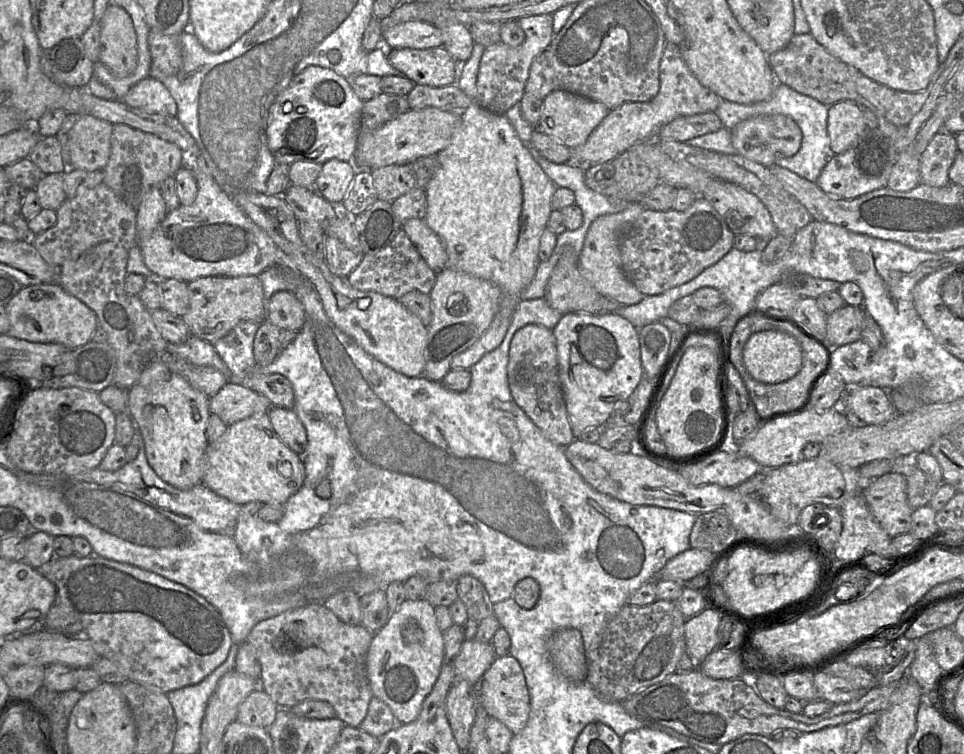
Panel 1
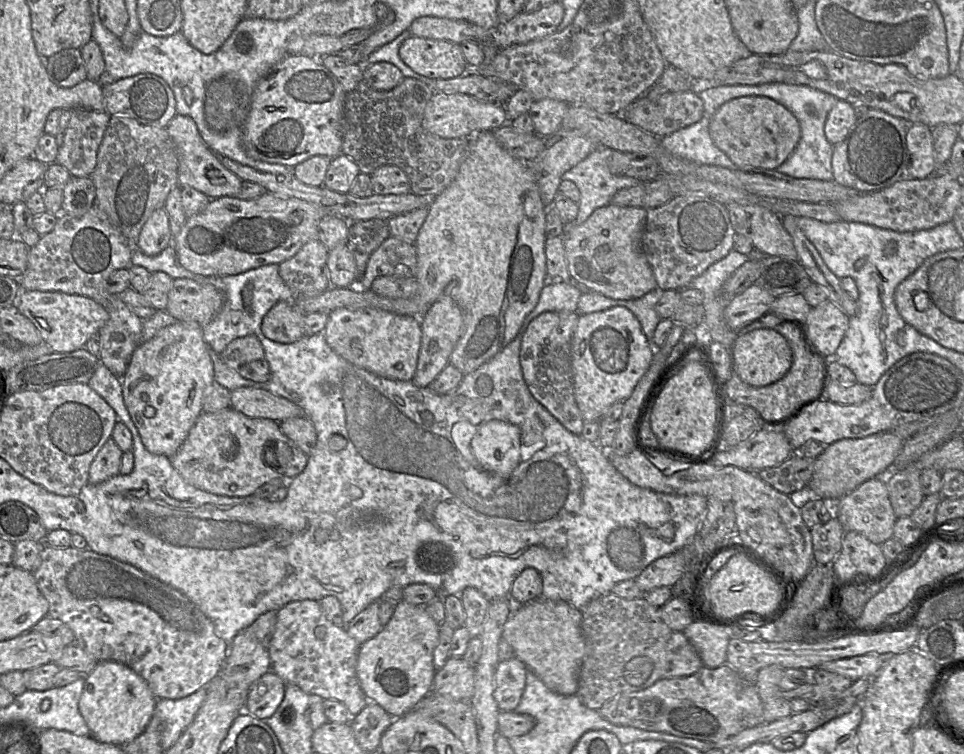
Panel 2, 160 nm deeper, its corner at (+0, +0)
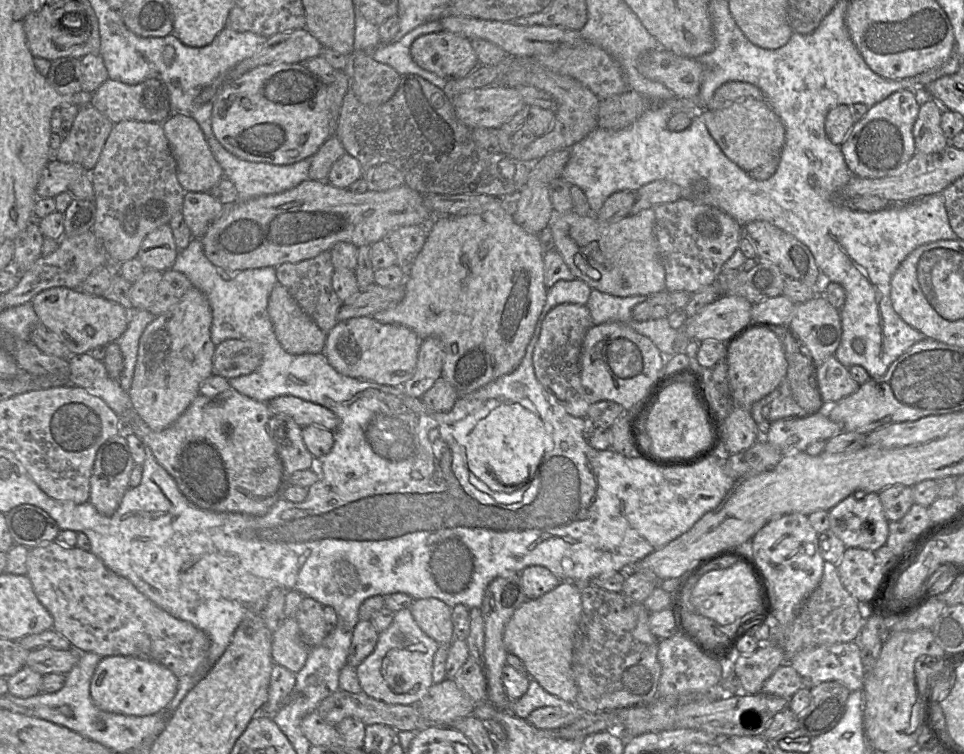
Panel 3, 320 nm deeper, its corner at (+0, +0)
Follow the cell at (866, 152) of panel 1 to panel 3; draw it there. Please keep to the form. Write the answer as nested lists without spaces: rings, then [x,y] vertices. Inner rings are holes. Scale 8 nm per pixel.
[[[905,89],[891,94],[868,108],[866,114],[853,125],[844,142],[839,145],[852,176],[869,179],[884,178],[899,173],[906,166],[916,152],[912,129],[920,104],[921,99],[916,92],[913,89]]]

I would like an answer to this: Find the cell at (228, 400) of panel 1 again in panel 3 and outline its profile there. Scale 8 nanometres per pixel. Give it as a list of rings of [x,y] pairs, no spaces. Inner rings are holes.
[[[278,396],[267,402],[277,413],[290,416],[299,426],[316,425],[334,431],[339,419],[331,410],[294,396]]]

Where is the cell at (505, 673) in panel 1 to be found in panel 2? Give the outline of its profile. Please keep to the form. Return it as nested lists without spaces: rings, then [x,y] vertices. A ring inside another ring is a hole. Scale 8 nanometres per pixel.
[[[516,656],[499,661],[494,675],[493,697],[502,712],[512,712],[518,706],[526,685],[528,668]]]

